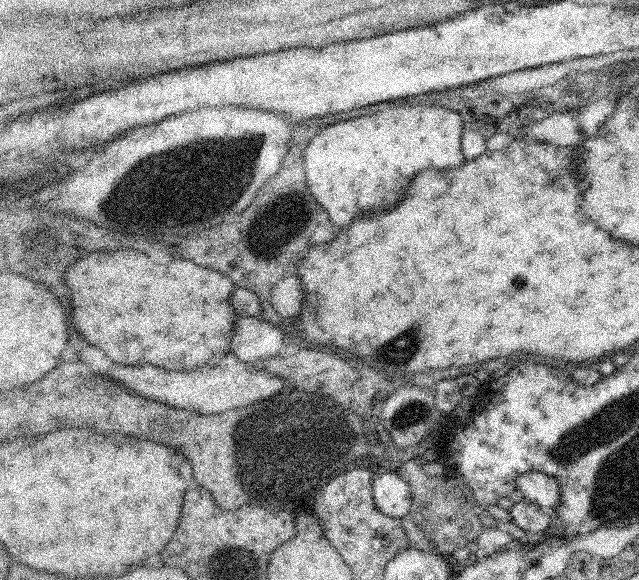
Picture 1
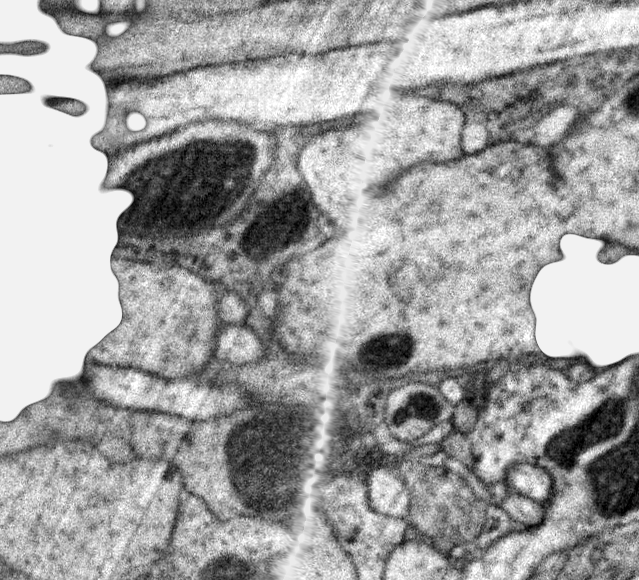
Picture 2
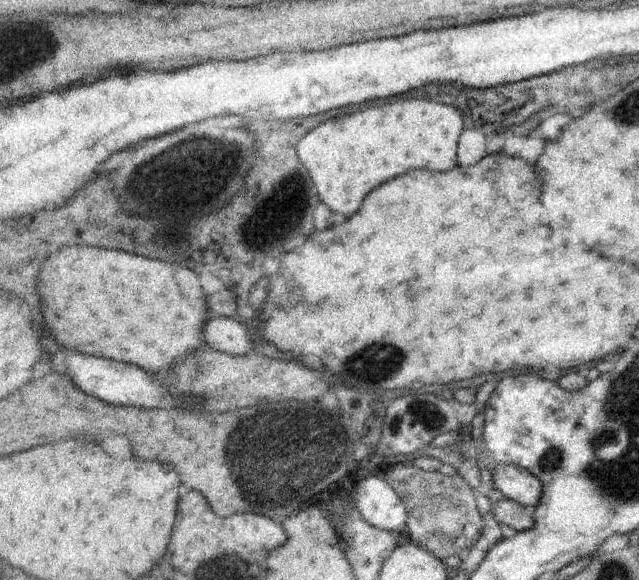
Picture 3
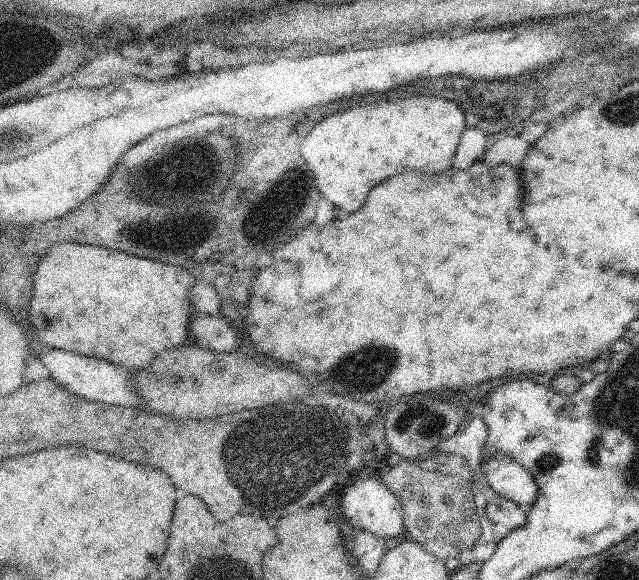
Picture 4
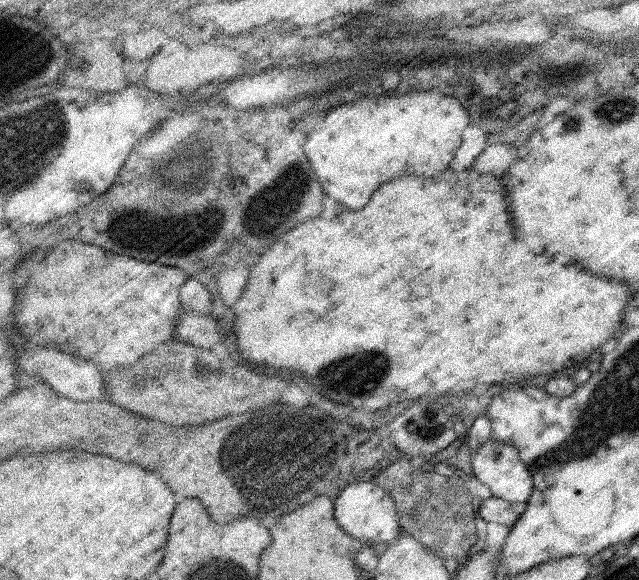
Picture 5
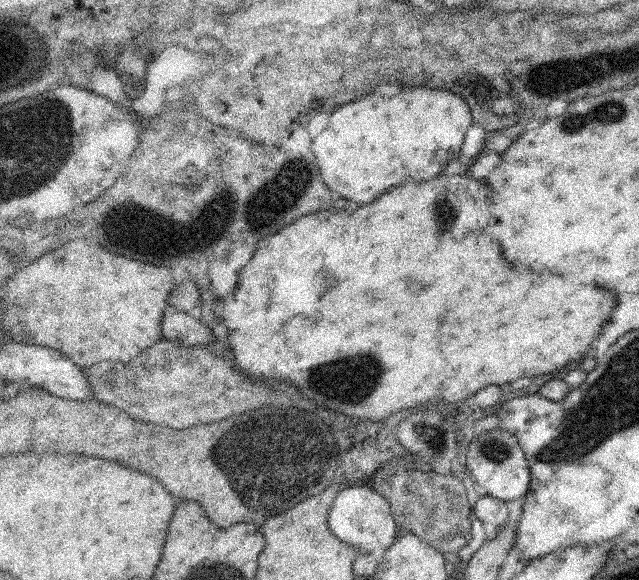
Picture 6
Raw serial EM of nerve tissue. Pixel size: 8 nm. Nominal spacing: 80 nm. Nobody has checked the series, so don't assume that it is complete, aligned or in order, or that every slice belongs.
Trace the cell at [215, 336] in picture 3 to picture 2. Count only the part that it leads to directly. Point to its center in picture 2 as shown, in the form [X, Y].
[238, 345]

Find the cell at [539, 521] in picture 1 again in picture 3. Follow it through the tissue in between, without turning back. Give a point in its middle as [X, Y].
[507, 511]

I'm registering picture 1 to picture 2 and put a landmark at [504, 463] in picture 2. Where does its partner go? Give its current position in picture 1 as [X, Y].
[502, 469]

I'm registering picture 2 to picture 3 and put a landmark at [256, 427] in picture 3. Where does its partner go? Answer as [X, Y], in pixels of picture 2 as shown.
[254, 433]

